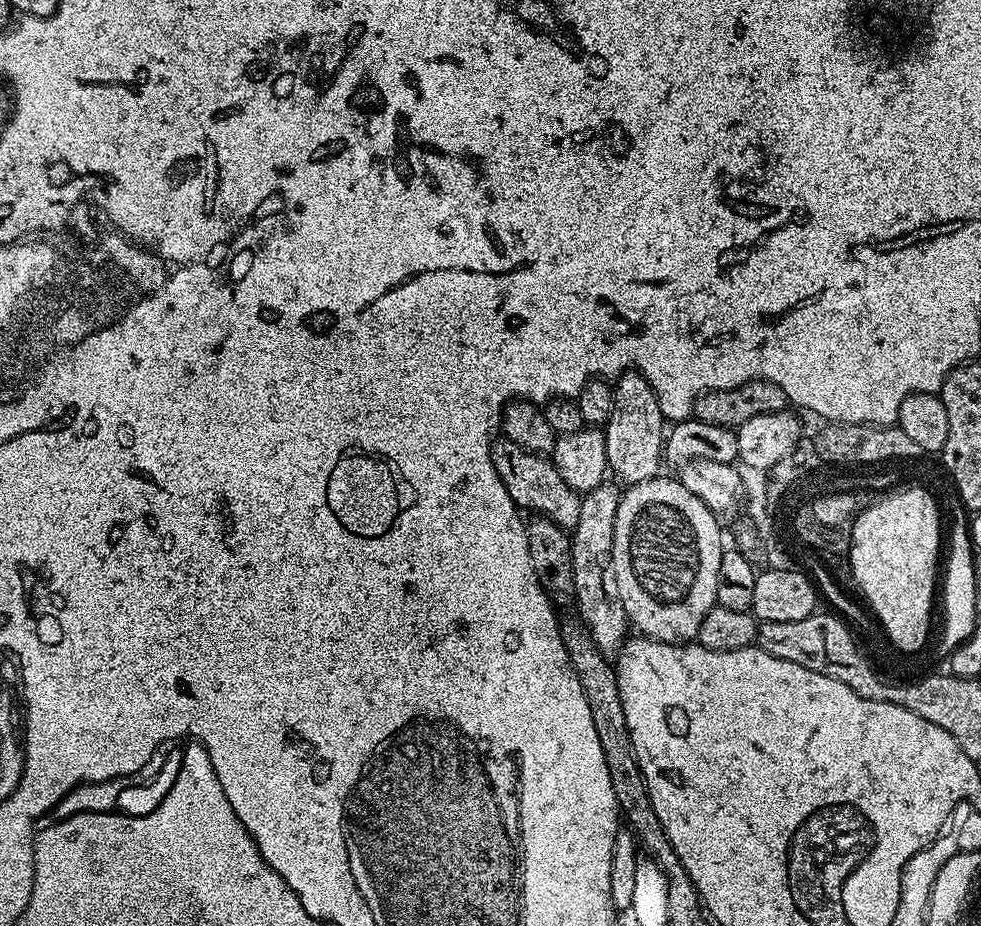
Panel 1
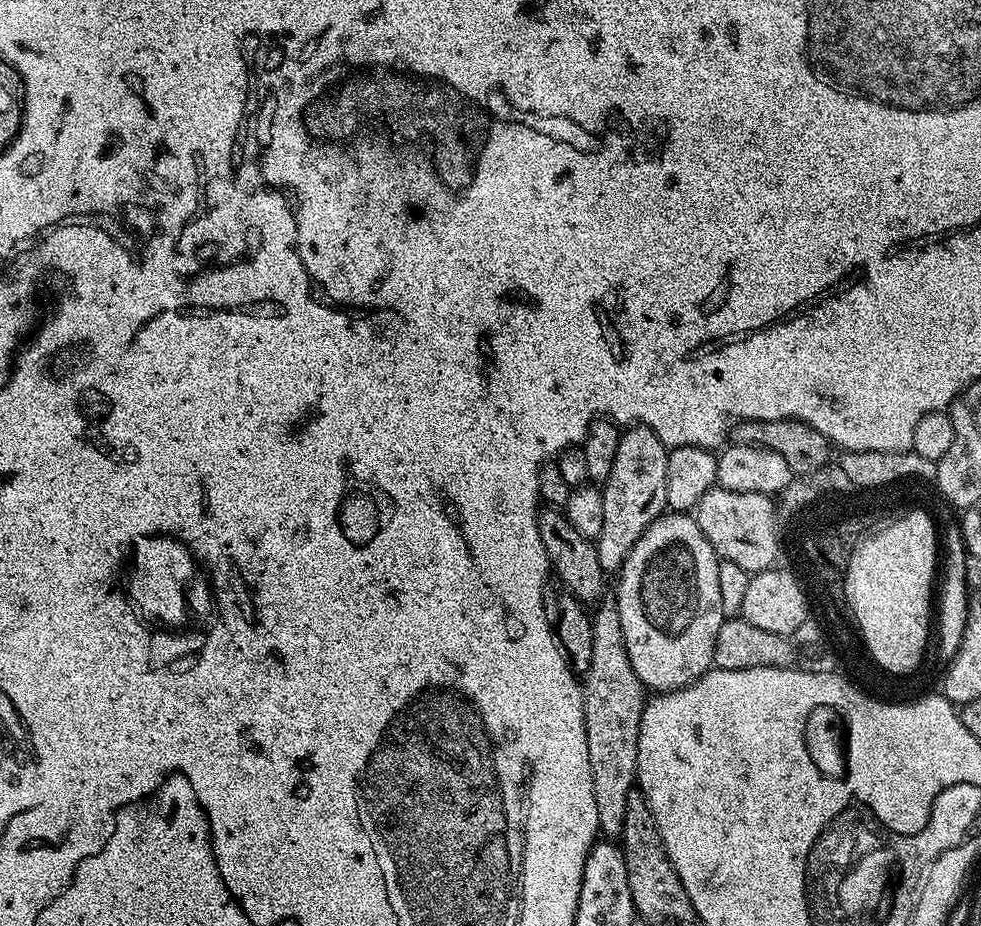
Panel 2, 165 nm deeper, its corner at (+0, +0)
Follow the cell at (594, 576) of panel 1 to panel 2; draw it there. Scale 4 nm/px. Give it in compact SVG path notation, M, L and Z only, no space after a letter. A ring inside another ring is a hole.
M601 599L595 611L591 613L594 651L590 654L590 670L582 678L586 746L590 750L590 774L594 808L598 810L599 835L618 838L622 834L622 822L626 822L626 798L637 783L638 738L646 689L638 674L634 674L634 666L630 666L630 654L626 654L626 638L622 634L622 618L616 609L615 599Z

